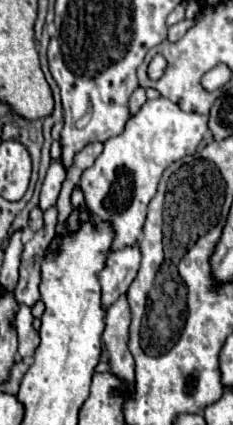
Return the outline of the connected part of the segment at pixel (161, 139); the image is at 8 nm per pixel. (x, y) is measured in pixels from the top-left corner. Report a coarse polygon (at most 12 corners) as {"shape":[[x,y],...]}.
{"shape":[[146,101],[82,173],[114,249],[136,245],[158,181],[208,115]]}

